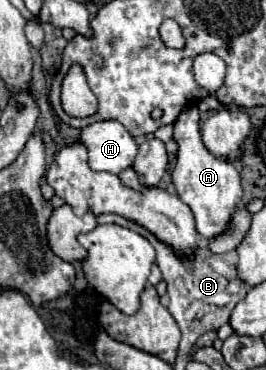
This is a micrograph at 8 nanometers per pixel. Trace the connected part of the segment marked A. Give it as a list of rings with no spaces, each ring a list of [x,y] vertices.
[[[189,105],[181,111],[173,125],[173,139],[177,143],[177,163],[173,169],[173,183],[177,195],[191,207],[195,215],[195,225],[198,233],[211,239],[227,229],[229,207],[235,207],[241,199],[241,177],[237,169],[223,157],[215,157],[203,143],[199,131],[199,111],[195,105]]]

